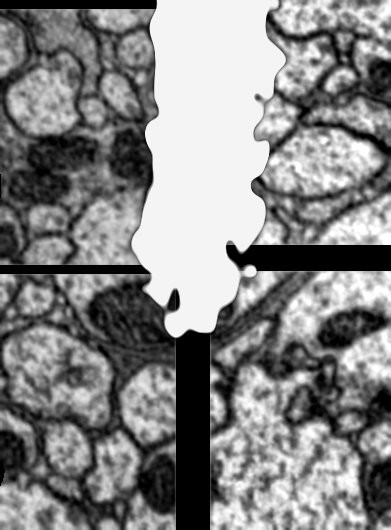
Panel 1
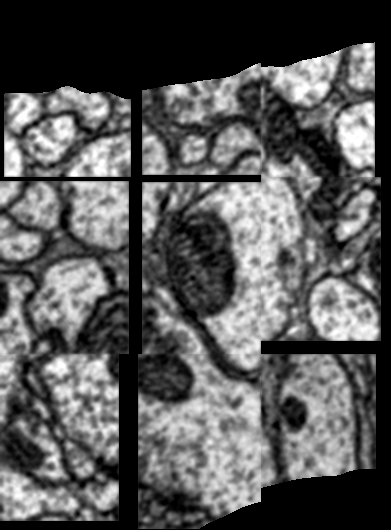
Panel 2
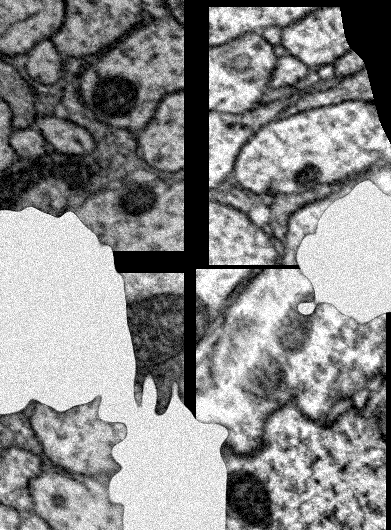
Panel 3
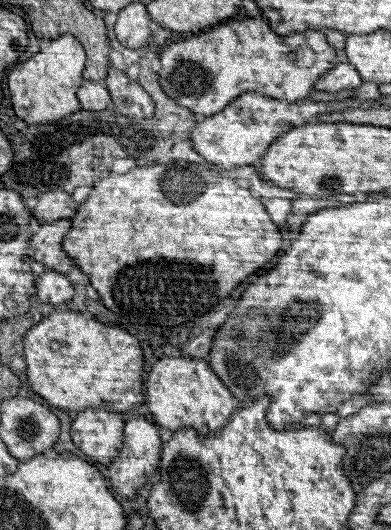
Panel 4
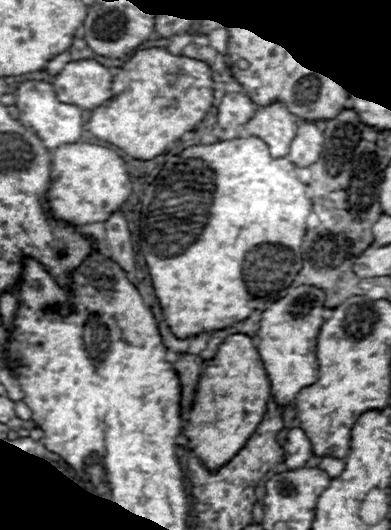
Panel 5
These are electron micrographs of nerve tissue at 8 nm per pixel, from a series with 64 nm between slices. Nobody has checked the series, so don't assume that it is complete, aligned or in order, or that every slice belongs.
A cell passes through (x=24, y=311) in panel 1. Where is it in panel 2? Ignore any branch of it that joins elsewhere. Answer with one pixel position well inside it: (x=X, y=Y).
(x=195, y=148)

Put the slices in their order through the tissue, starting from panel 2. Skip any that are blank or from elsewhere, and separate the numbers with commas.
2, 3, 4, 5, 1

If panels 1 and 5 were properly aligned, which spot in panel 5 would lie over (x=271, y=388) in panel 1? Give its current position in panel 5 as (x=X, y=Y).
(x=71, y=260)

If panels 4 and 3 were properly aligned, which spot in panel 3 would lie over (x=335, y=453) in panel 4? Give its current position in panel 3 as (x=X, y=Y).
(x=376, y=421)

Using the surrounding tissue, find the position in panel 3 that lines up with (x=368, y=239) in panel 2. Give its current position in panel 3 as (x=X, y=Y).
(x=100, y=126)

